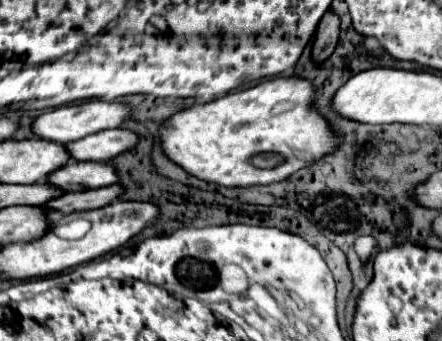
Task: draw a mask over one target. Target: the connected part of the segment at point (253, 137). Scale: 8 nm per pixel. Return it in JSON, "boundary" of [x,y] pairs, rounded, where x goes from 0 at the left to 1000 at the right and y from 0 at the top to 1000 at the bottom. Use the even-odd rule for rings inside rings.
{"boundary":[[[620,229],[579,246],[575,258],[511,276],[466,305],[439,305],[394,328],[362,370],[362,422],[385,475],[421,499],[430,516],[443,516],[462,534],[498,540],[511,551],[534,545],[575,545],[575,540],[620,540],[638,534],[692,481],[724,469],[729,457],[756,446],[769,422],[756,381],[733,358],[724,334],[706,317],[706,246],[683,229]],[[570,463],[597,463],[597,493],[570,481]]]}

